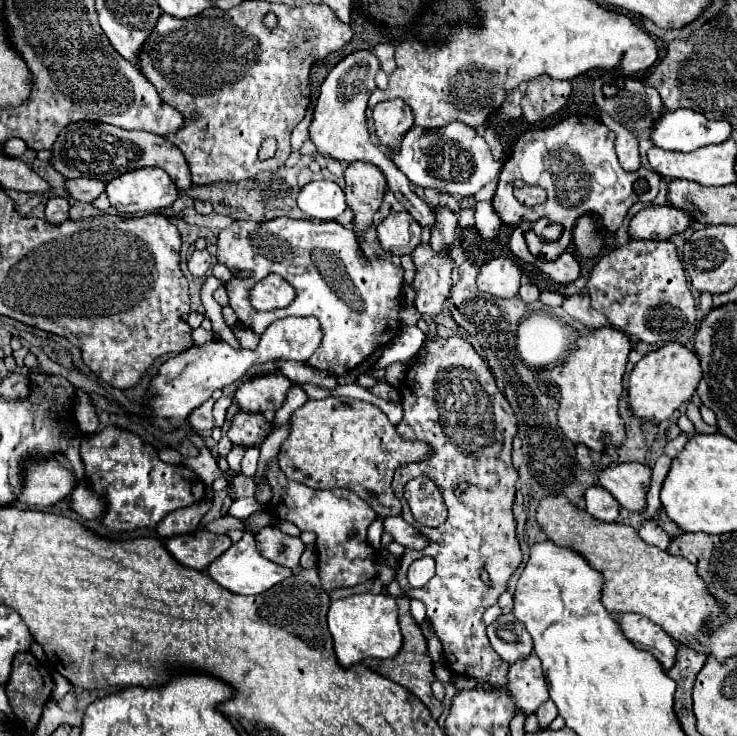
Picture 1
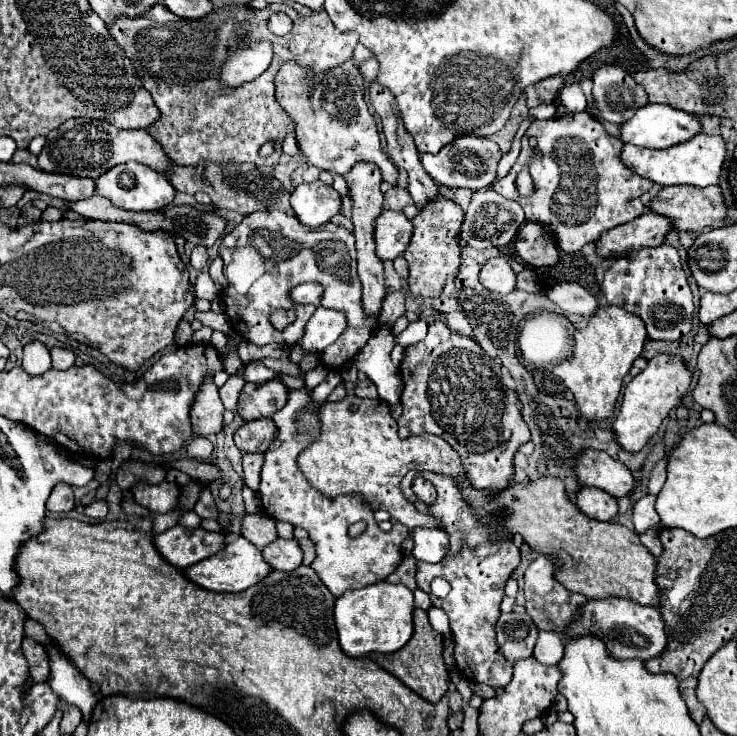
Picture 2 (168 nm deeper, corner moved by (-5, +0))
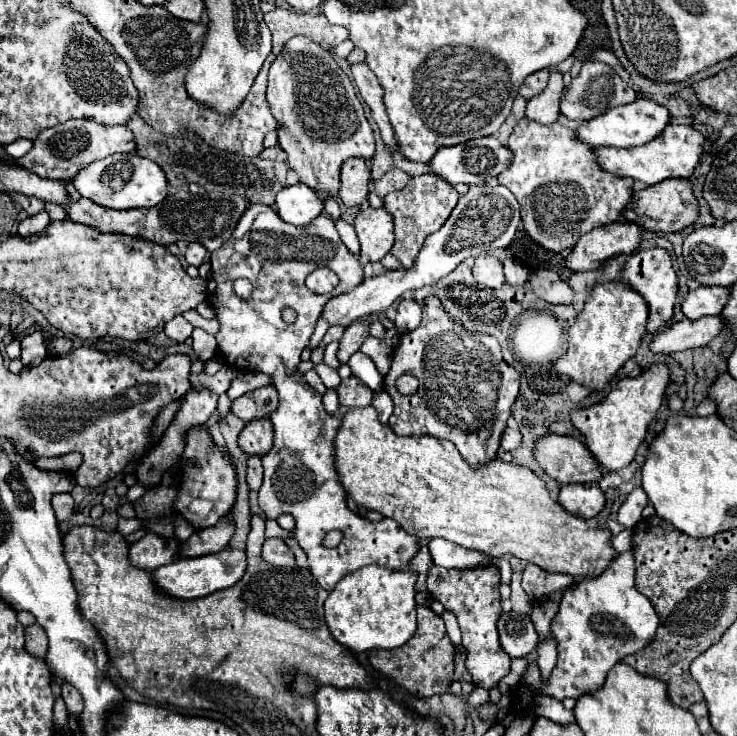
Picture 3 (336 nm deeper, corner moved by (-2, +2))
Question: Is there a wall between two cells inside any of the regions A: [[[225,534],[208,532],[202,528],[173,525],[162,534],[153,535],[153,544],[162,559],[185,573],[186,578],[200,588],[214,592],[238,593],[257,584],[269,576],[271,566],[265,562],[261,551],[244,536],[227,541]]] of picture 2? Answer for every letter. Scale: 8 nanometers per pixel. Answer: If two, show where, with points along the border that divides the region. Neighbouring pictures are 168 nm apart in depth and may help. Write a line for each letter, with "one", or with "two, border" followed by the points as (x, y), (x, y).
A: two, border (227, 541), (222, 549), (215, 554), (192, 563), (182, 570)

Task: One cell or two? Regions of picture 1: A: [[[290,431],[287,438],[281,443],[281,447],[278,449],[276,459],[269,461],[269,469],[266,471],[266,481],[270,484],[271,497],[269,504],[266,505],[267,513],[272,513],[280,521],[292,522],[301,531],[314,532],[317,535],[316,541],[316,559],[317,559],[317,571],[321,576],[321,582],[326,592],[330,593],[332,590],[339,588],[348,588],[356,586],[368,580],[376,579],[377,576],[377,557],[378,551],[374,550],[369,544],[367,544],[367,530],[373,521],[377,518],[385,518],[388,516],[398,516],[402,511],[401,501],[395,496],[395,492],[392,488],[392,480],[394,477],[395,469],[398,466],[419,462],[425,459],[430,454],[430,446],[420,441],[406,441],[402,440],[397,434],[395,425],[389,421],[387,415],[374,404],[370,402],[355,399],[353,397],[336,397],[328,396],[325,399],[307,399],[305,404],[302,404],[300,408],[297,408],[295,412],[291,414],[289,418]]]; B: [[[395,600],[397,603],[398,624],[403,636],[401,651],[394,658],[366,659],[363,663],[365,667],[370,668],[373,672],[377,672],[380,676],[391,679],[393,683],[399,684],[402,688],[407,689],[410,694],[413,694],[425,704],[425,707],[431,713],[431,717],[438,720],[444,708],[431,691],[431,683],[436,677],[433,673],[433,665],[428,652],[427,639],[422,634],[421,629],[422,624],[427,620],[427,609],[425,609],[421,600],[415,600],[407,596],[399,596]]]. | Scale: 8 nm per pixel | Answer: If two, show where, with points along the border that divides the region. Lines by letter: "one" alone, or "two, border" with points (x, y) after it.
A: two, border (276, 459), (278, 468), (290, 480), (315, 489), (352, 491), (364, 499), (378, 517)
B: two, border (410, 598), (408, 600), (410, 614), (420, 627)

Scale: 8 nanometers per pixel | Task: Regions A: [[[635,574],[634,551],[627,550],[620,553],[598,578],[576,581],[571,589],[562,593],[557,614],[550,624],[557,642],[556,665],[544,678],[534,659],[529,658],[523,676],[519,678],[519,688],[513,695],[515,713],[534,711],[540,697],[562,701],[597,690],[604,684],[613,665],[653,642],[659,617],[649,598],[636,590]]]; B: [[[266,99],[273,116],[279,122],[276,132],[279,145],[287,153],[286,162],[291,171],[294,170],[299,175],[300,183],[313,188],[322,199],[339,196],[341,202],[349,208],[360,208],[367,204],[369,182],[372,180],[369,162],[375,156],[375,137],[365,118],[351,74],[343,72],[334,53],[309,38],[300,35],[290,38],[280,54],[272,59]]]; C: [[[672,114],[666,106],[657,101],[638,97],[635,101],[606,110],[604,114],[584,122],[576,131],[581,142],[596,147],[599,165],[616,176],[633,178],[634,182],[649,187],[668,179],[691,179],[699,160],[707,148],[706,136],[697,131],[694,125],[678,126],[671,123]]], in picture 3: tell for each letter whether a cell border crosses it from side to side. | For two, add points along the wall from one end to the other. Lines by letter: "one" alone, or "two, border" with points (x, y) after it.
A: one
B: two, border (368, 162), (361, 157), (350, 157), (340, 167), (340, 184), (337, 195)
C: two, border (670, 125), (643, 145), (630, 148), (597, 148)

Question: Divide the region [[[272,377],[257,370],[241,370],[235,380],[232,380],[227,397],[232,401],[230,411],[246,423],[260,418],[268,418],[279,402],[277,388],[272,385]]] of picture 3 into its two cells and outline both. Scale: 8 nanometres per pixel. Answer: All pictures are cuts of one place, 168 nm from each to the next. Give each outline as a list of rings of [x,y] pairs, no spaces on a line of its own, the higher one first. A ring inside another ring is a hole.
[[[241,370],[235,380],[232,380],[231,386],[226,392],[227,397],[233,402],[236,398],[247,392],[271,385],[272,380],[271,376],[258,372],[257,370]]]
[[[267,385],[236,398],[230,411],[246,423],[260,418],[268,418],[279,402],[277,388]]]

